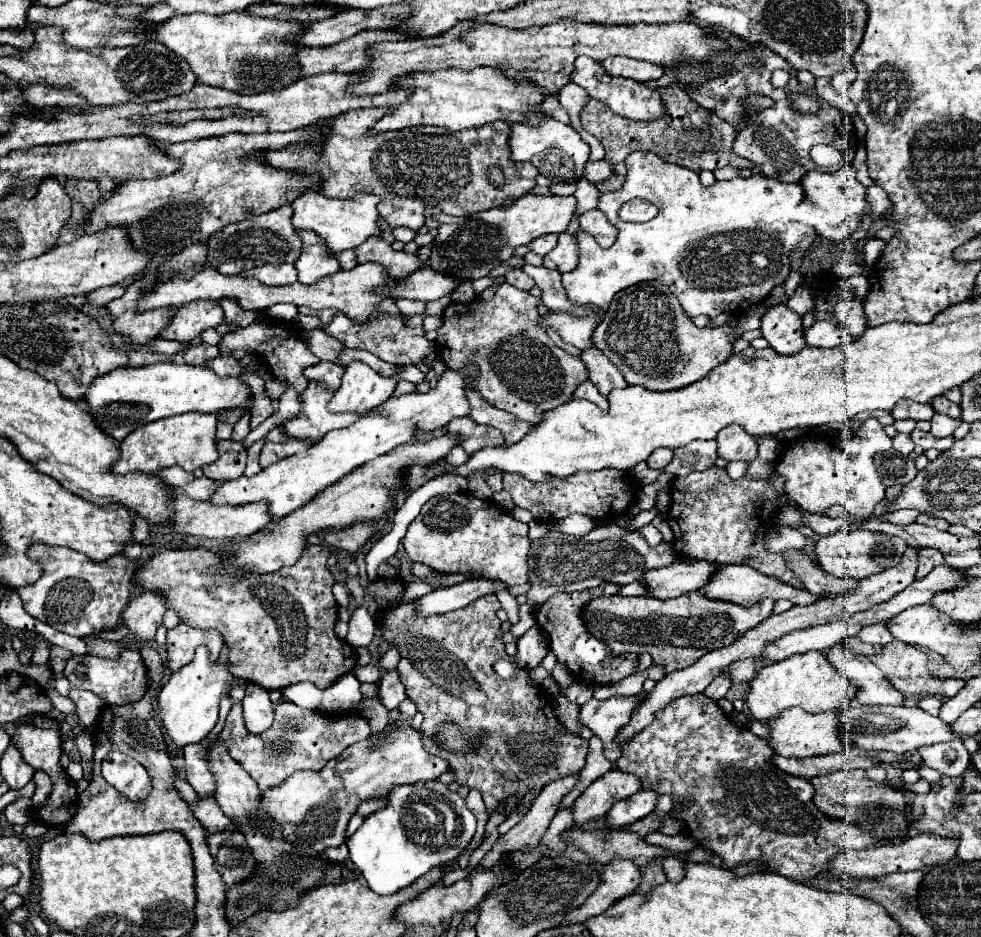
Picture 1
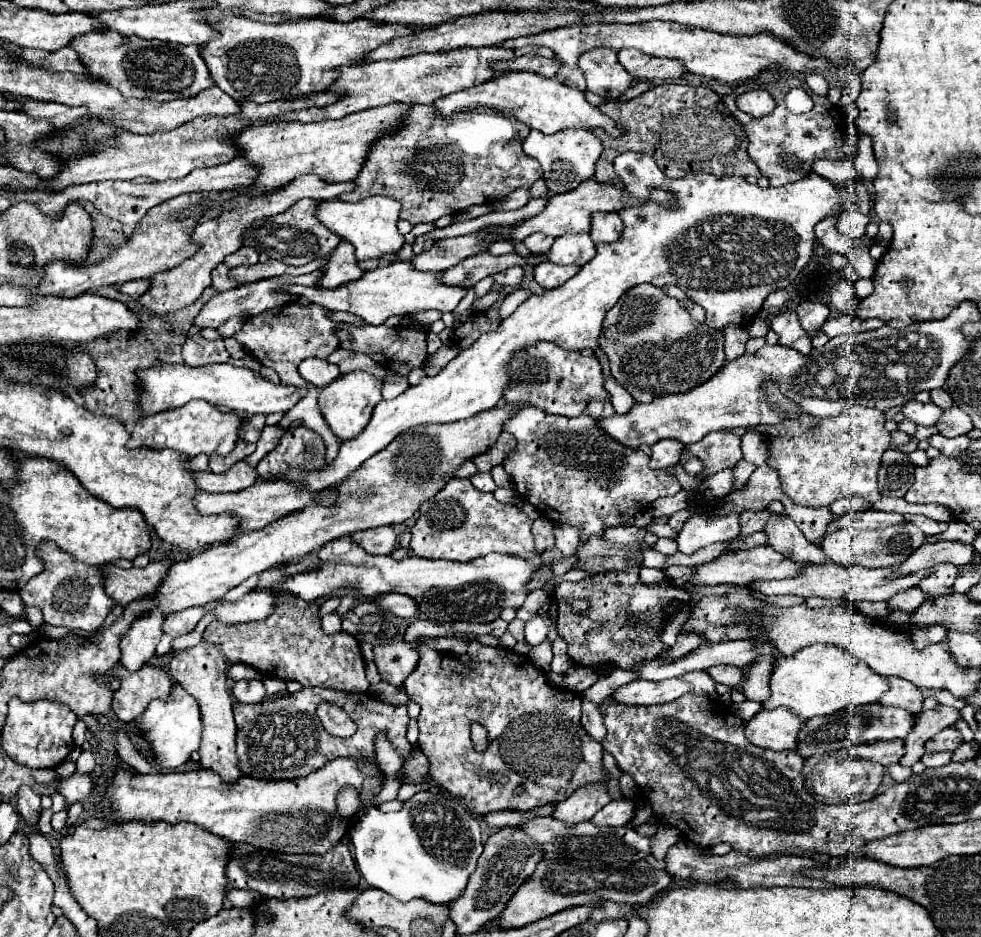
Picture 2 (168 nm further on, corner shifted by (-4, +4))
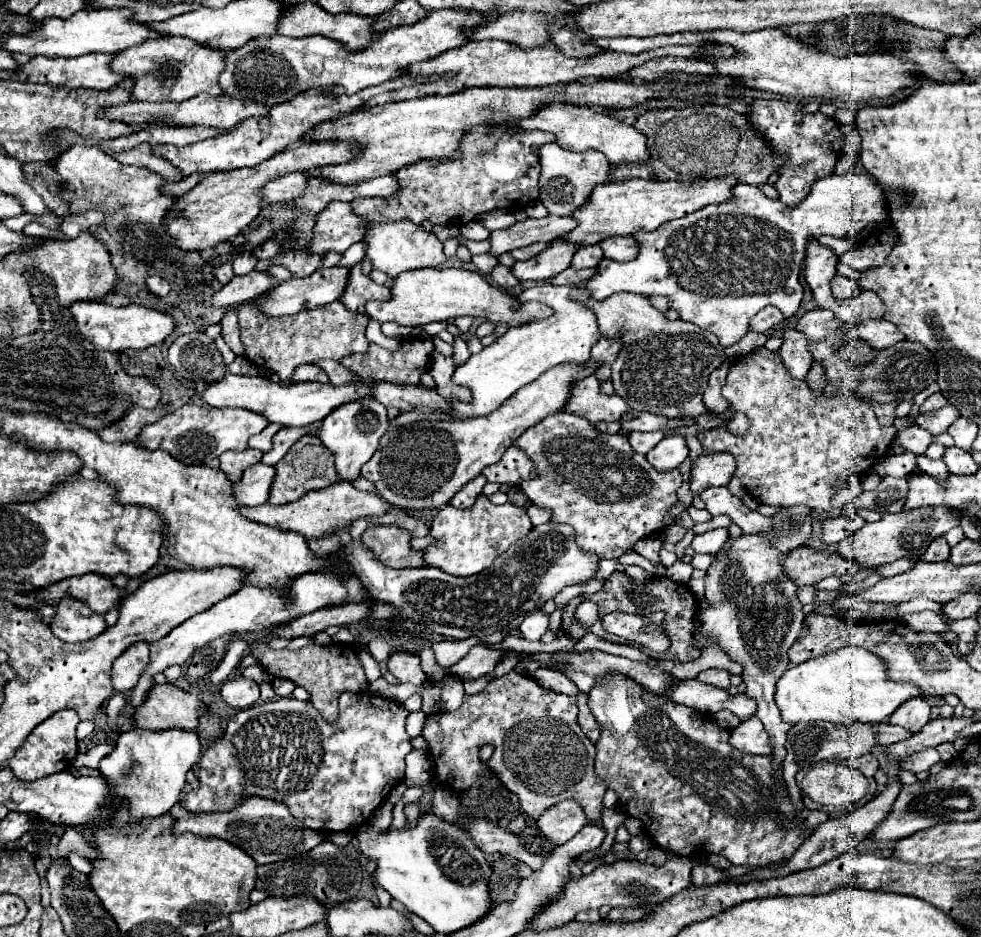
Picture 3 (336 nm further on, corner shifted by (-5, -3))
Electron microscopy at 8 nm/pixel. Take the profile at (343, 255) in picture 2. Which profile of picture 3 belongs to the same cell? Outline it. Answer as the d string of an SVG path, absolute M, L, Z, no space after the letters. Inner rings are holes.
M360 263L352 267L350 271L350 281L346 285L346 291L344 295L340 297L340 301L344 301L344 305L354 311L354 313L360 313L360 315L366 315L364 313L364 307L368 301L386 301L390 297L390 289L386 285L378 285L374 283L368 275L364 275L360 271Z

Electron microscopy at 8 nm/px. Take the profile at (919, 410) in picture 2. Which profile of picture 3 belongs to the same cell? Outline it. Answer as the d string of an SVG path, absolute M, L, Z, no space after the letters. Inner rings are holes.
M946 405L938 411L930 411L930 413L922 413L916 417L916 425L920 425L922 429L930 431L932 435L940 435L944 433L956 419L960 417L960 411L954 405Z

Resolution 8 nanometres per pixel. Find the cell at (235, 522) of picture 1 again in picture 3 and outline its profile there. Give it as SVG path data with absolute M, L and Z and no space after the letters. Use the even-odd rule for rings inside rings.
M338 481L336 485L330 485L328 489L316 491L316 493L306 493L300 501L282 505L282 507L272 507L268 503L260 507L242 507L242 515L256 523L266 523L270 527L276 527L280 531L296 531L308 539L322 539L324 535L336 531L336 529L348 529L356 519L360 517L382 517L392 509L388 501L382 497L368 493L368 491L358 491L346 481Z

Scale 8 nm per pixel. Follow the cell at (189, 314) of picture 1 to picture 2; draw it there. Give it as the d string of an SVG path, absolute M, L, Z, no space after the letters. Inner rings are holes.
M319 270L307 276L301 276L301 282L293 276L279 276L279 278L271 278L271 280L261 280L261 282L249 282L249 284L241 284L235 290L229 292L219 292L215 294L203 308L201 312L195 316L193 324L199 328L219 328L225 320L229 320L231 316L241 316L241 318L249 318L249 316L257 316L261 312L265 312L267 308L279 308L283 304L287 304L289 300L295 300L295 296L289 296L285 292L281 292L281 288L285 284L307 284L307 286L317 286L319 284Z

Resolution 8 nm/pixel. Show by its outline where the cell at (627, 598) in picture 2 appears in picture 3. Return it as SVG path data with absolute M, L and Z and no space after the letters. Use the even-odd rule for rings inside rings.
M614 571L610 579L606 579L606 585L602 591L594 593L594 595L580 595L580 597L574 597L566 607L564 607L564 615L562 615L562 629L574 637L574 639L580 639L582 635L586 635L588 631L590 633L596 633L608 641L614 643L614 635L606 633L602 629L602 617L612 613L612 611L621 611L628 614L640 614L648 615L656 611L664 611L666 613L666 621L664 621L664 630L666 635L672 641L672 647L668 653L654 653L646 647L640 647L646 655L650 655L652 659L670 659L670 661L694 661L700 657L700 651L696 651L696 645L694 645L694 629L696 629L696 613L698 613L698 605L696 605L696 599L692 595L692 591L688 589L688 585L682 585L682 583L674 583L672 579L668 577L654 577L642 585L636 585L630 577L626 577L624 573L620 571ZM582 601L594 601L600 609L600 619L590 627L582 627L578 621L574 621L574 609L582 603Z

